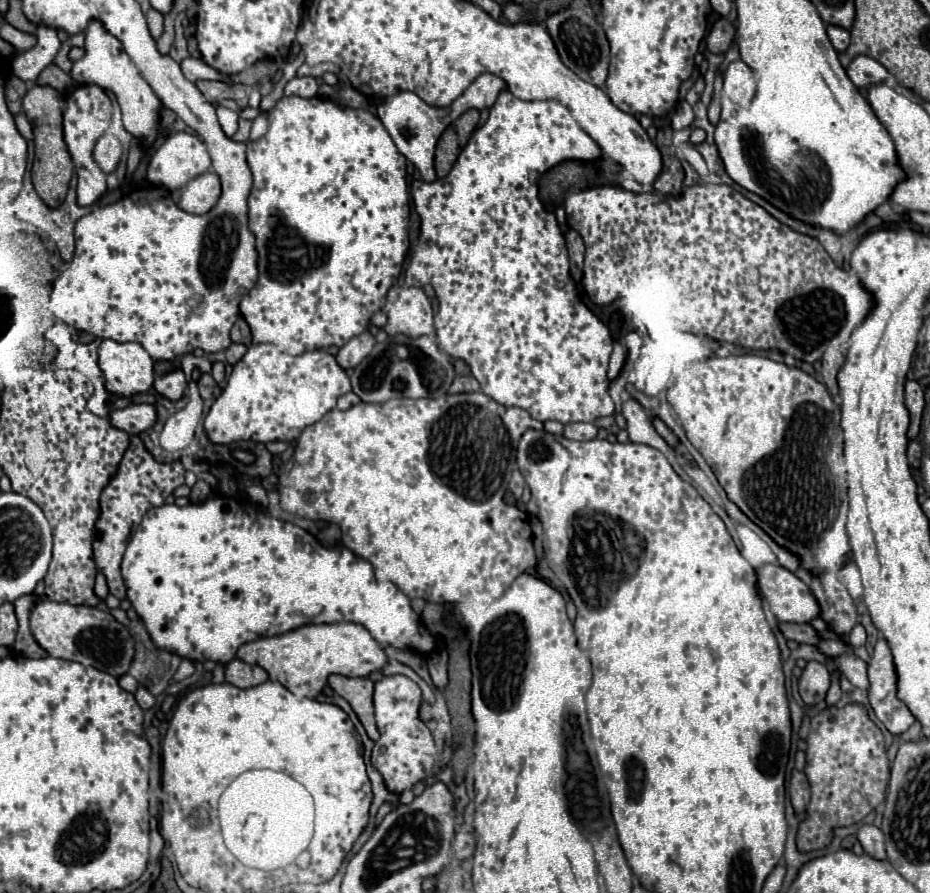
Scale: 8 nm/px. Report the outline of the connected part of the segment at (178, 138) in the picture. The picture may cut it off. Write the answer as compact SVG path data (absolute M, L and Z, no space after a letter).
M174 134L150 158L148 180L172 192L208 170L210 156L204 142L190 134Z

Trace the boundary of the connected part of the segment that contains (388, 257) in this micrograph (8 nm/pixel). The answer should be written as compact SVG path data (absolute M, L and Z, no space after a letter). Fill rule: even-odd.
M300 96L282 98L268 114L268 122L270 126L266 136L262 136L256 142L248 142L248 150L246 150L248 166L254 176L254 184L248 196L248 228L256 238L258 282L248 292L248 296L240 300L240 314L250 326L254 344L268 342L290 356L298 356L314 350L328 350L330 346L344 346L350 338L362 334L362 330L368 328L370 316L384 306L386 290L390 290L390 286L400 276L406 252L410 247L408 237L410 196L408 196L406 158L398 152L390 134L386 134L386 128L372 112L362 108L338 106L332 100L300 98Z

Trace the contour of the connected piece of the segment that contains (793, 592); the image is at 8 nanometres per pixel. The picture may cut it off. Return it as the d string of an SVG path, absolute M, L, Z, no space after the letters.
M764 564L756 568L756 582L760 596L780 622L810 622L818 616L818 604L810 588L792 572L778 564Z

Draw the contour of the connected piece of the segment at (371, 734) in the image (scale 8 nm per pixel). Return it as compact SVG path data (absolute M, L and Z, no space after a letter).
M332 674L328 678L330 688L340 694L356 712L358 720L362 722L366 734L370 740L378 738L378 730L374 724L374 708L372 708L372 694L374 694L374 684L368 678L346 678Z

